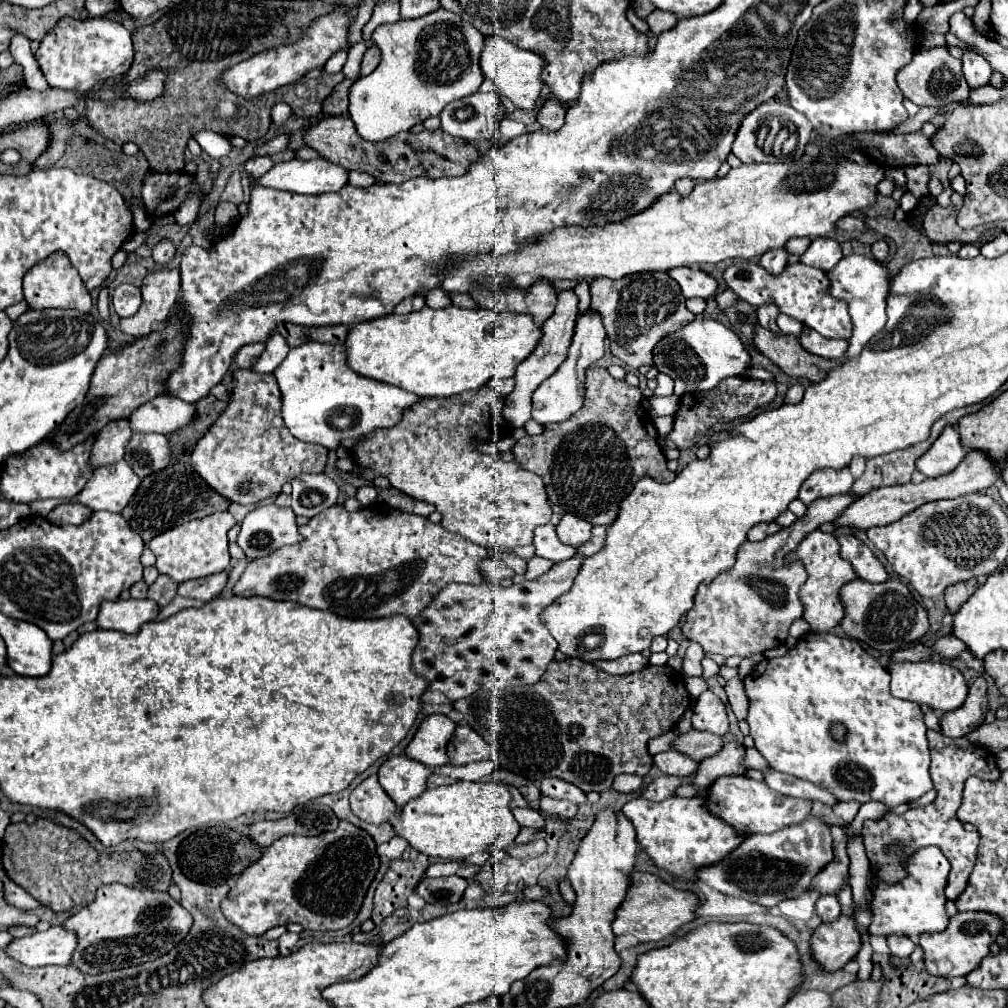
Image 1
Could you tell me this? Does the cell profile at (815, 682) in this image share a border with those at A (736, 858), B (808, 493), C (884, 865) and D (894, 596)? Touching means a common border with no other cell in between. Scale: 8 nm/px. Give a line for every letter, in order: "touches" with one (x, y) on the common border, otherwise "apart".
A: apart
B: apart
C: touches (930, 758)
D: touches (855, 640)

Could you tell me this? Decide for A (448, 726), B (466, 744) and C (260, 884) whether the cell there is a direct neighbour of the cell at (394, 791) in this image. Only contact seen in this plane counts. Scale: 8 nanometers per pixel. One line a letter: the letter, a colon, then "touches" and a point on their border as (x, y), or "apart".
A: touches (418, 761)
B: apart
C: apart

